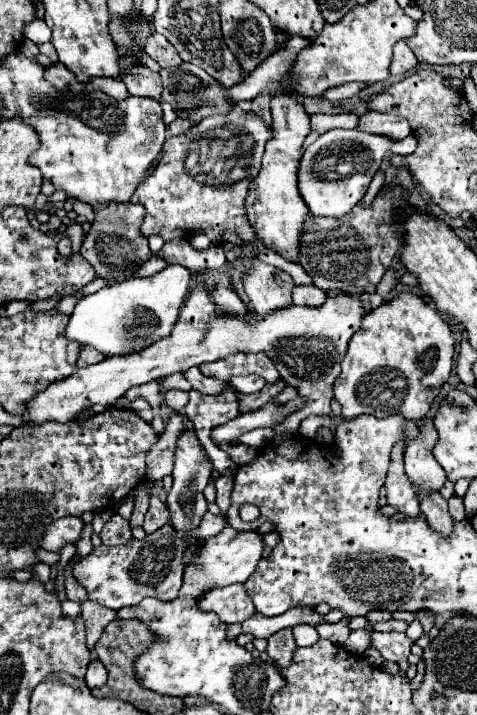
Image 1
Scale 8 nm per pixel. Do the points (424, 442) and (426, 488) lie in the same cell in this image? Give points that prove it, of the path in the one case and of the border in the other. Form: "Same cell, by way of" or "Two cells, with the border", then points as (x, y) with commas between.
Same cell, by way of (421, 465)

